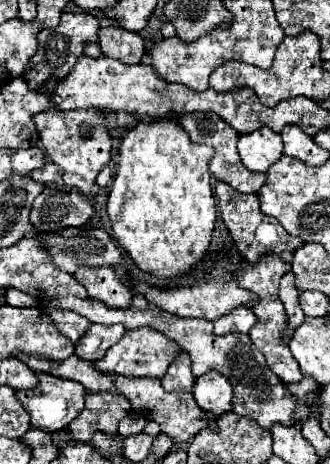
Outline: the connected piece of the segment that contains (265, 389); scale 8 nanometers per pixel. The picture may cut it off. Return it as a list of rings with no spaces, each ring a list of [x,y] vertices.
[[[136,294],[132,298],[132,306],[124,310],[112,310],[110,306],[104,306],[104,302],[96,302],[94,298],[80,300],[76,296],[60,296],[52,300],[42,300],[40,306],[44,310],[72,310],[82,316],[86,316],[90,322],[98,324],[124,324],[126,328],[140,328],[148,326],[158,332],[162,332],[168,340],[176,342],[184,352],[188,352],[192,360],[192,374],[198,378],[210,370],[216,370],[224,374],[232,386],[234,386],[234,412],[240,416],[254,418],[262,428],[270,428],[272,424],[292,424],[292,412],[296,410],[294,398],[290,398],[290,392],[282,386],[282,380],[266,366],[266,360],[262,352],[252,344],[248,334],[228,334],[228,336],[216,336],[212,332],[212,322],[204,318],[180,318],[174,316],[156,304],[148,302],[142,294]]]

